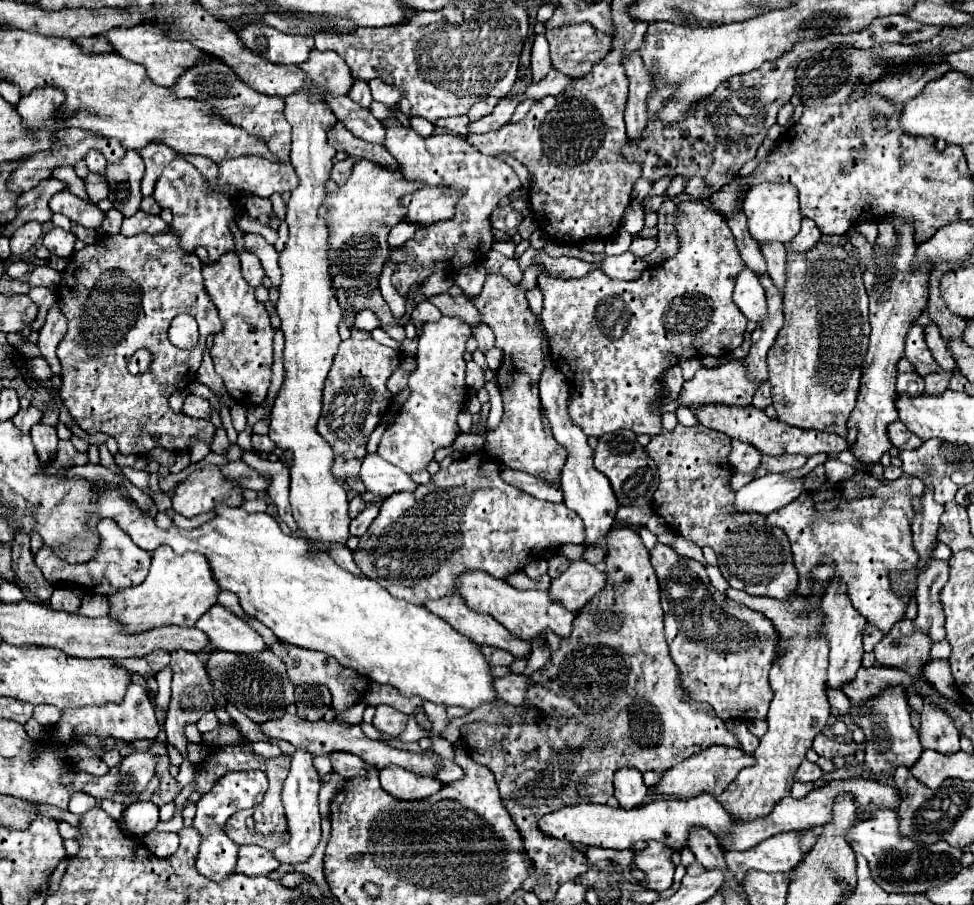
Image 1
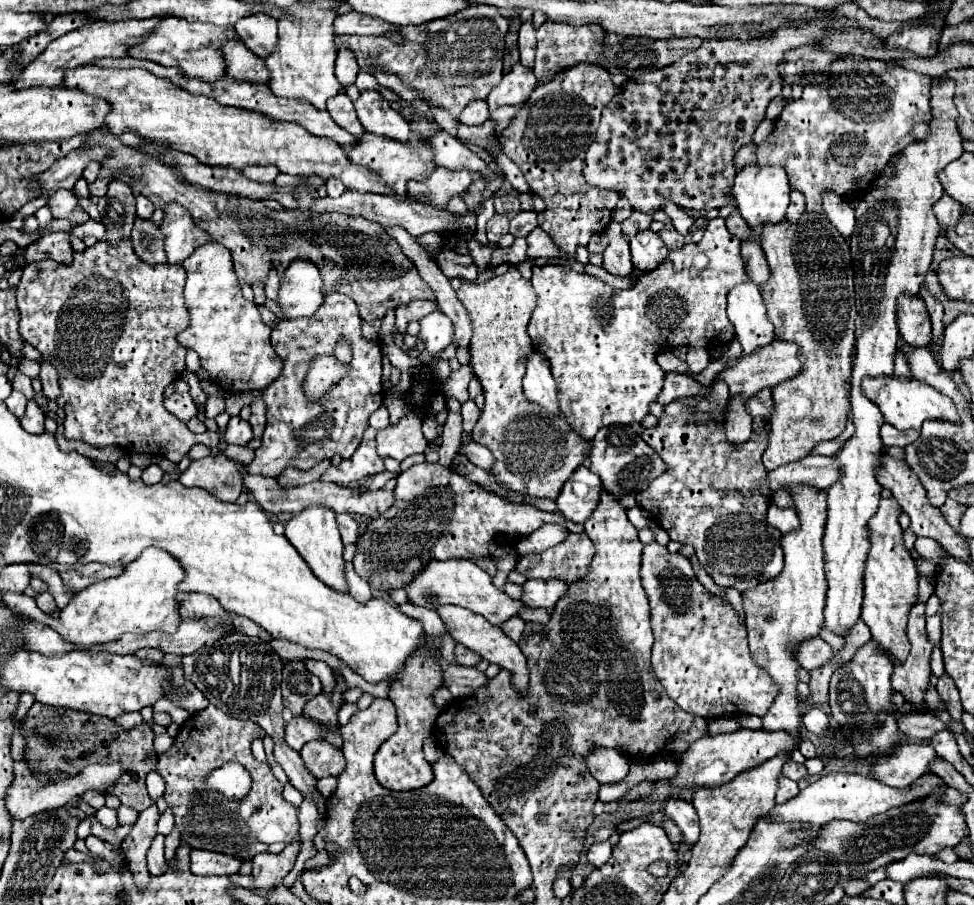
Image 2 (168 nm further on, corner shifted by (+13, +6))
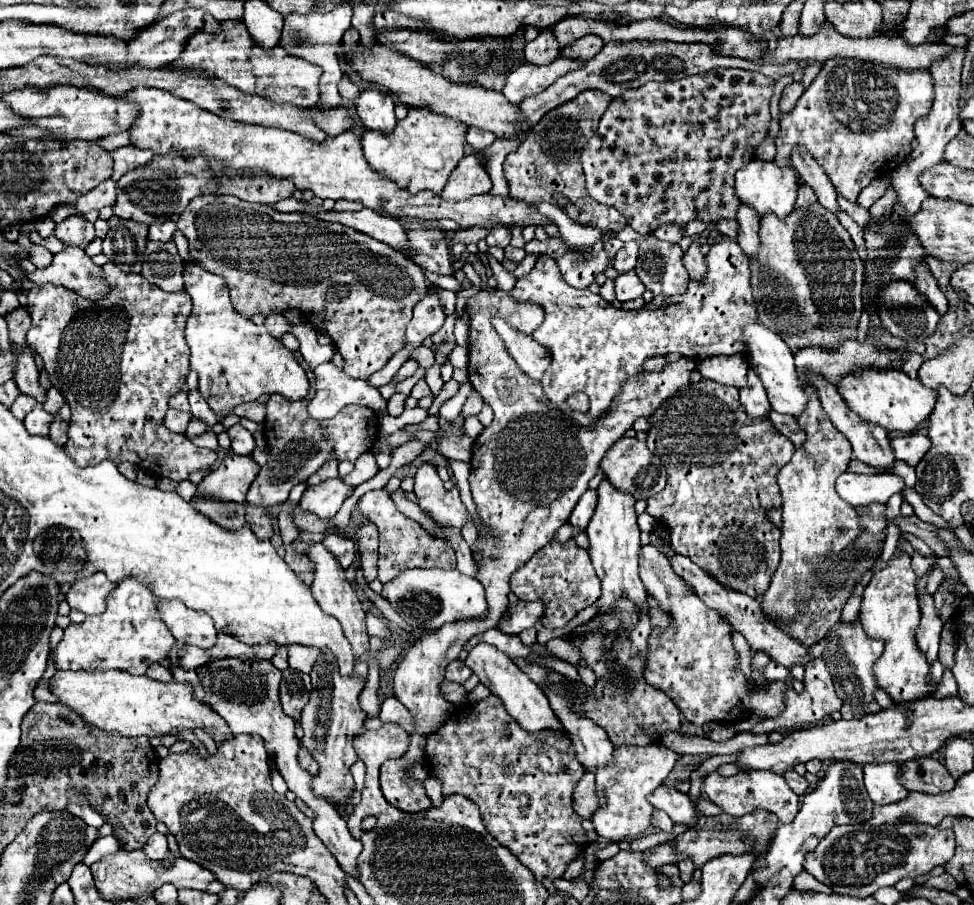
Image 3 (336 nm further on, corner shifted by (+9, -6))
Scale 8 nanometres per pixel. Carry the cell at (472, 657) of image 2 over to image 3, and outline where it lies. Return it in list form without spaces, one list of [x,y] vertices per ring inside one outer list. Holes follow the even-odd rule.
[[[459,660],[451,662],[451,664],[447,666],[447,670],[445,670],[445,678],[451,680],[451,682],[457,682],[457,684],[465,682],[469,676],[471,676],[471,670],[467,668],[467,664],[463,664],[463,662],[459,662]]]

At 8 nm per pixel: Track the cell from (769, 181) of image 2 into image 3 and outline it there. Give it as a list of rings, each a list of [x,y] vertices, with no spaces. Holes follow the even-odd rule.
[[[753,158],[747,166],[739,168],[735,172],[735,192],[739,196],[739,200],[751,208],[757,210],[759,216],[773,212],[779,218],[785,218],[793,208],[795,208],[795,196],[797,196],[797,172],[795,168],[787,168],[787,166],[777,166],[773,162],[763,162]]]

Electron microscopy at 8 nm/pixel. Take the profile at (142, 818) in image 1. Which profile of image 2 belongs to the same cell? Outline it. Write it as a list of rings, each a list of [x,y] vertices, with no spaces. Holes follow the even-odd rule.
[[[121,806],[117,812],[119,812],[119,824],[135,824],[135,820],[139,816],[139,812],[129,806]]]

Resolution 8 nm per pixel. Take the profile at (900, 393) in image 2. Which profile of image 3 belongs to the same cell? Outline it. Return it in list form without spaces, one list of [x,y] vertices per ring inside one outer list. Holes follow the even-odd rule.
[[[865,368],[855,370],[839,380],[837,384],[839,394],[843,400],[859,414],[863,420],[883,426],[885,430],[899,430],[899,432],[911,432],[915,430],[923,420],[929,418],[929,414],[935,408],[937,392],[931,388],[925,388],[919,384],[919,380],[911,380],[905,372],[897,368]]]

